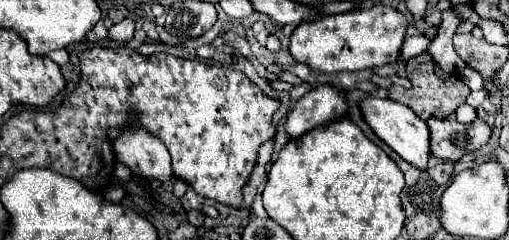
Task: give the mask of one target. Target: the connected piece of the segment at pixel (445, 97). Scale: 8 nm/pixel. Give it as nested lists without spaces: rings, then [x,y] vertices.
[[[421,53],[417,57],[411,57],[407,61],[407,77],[413,83],[413,87],[411,89],[403,89],[401,85],[393,85],[389,89],[389,97],[393,101],[411,107],[419,115],[419,119],[423,119],[423,121],[427,121],[431,117],[447,119],[451,113],[455,113],[455,109],[459,105],[465,103],[465,97],[471,93],[469,87],[461,81],[461,77],[451,77],[447,81],[441,81],[439,77],[435,77],[433,69],[435,69],[435,65],[433,65],[433,59],[431,59],[429,53]]]

